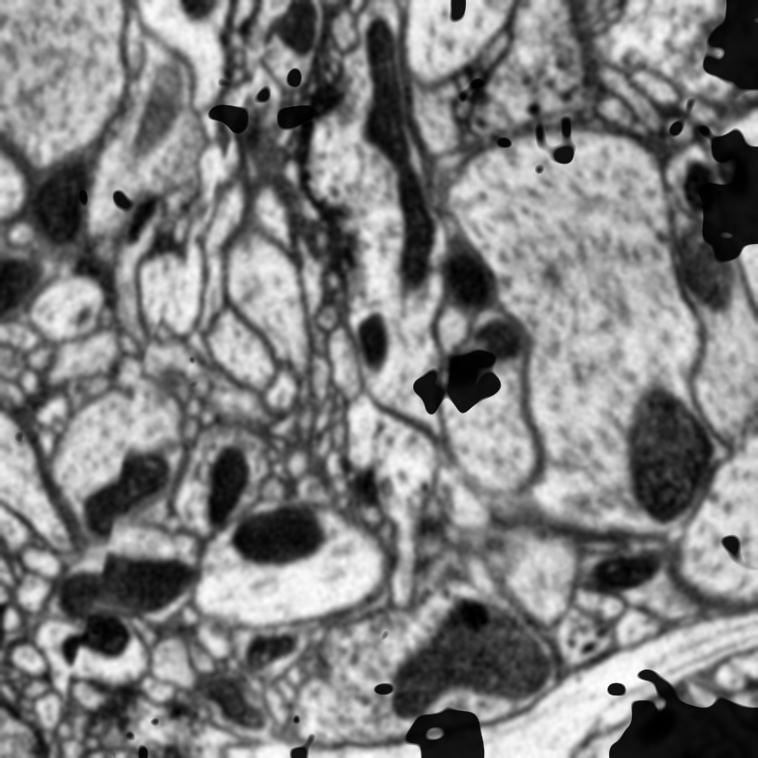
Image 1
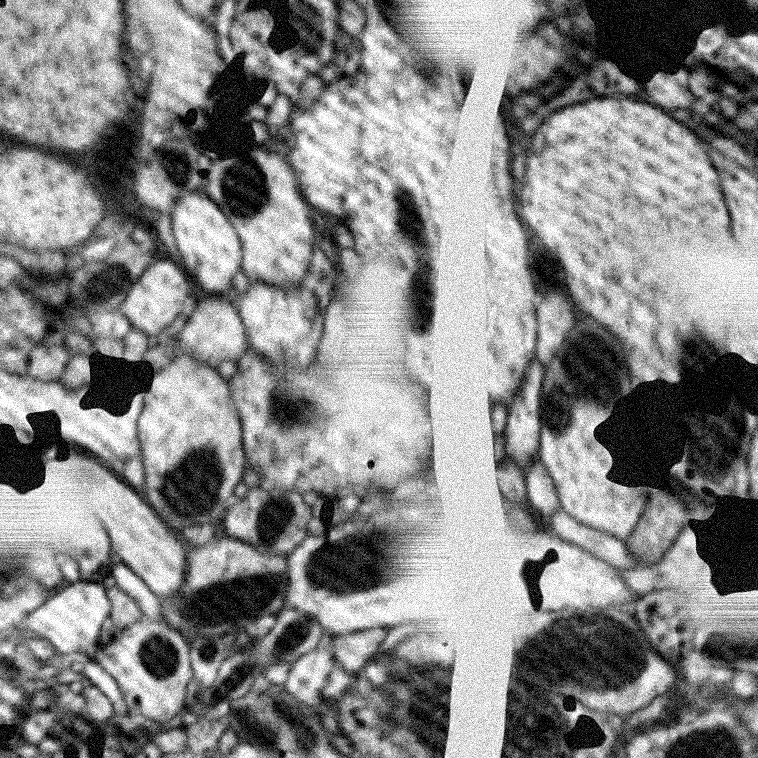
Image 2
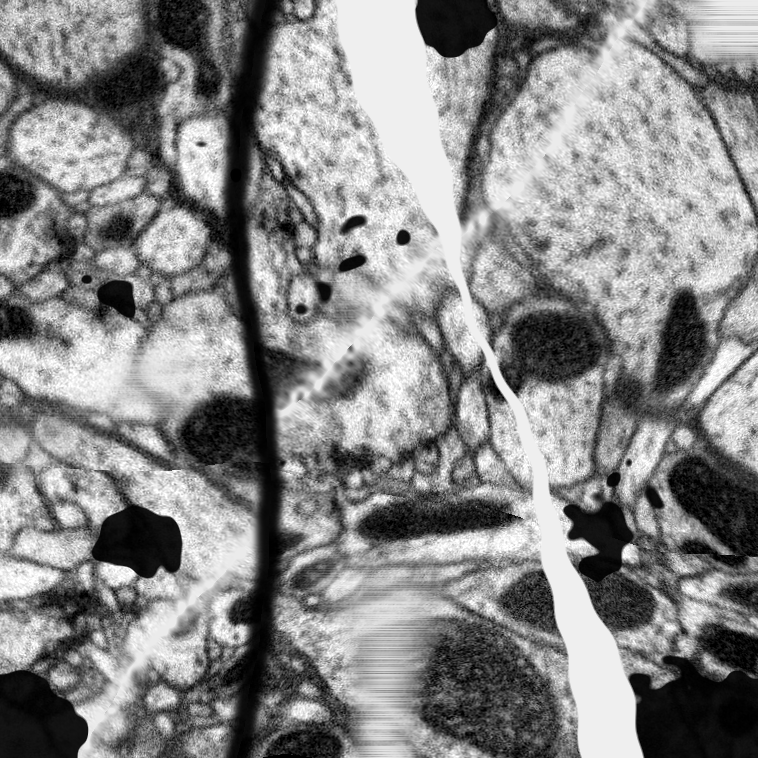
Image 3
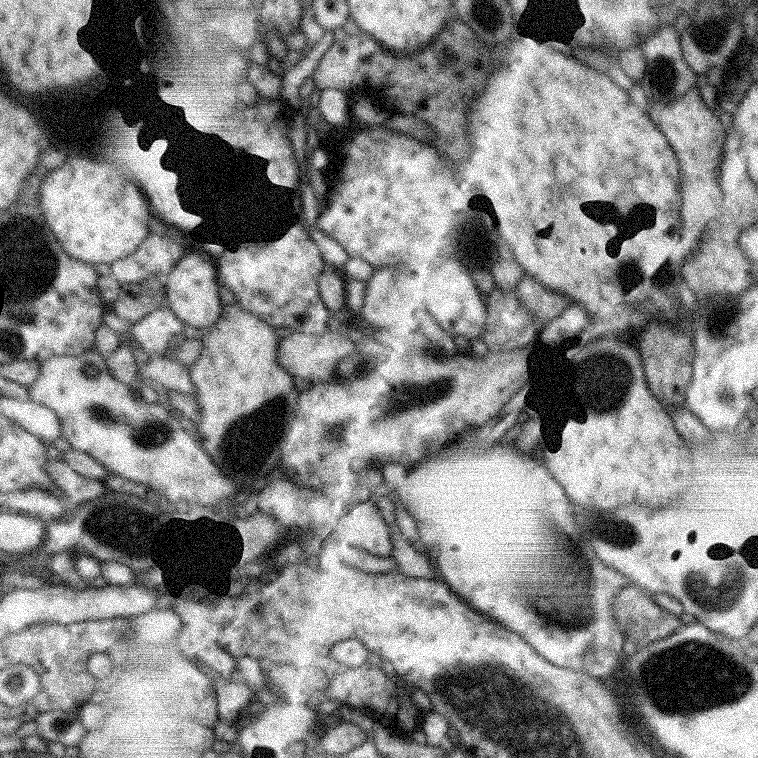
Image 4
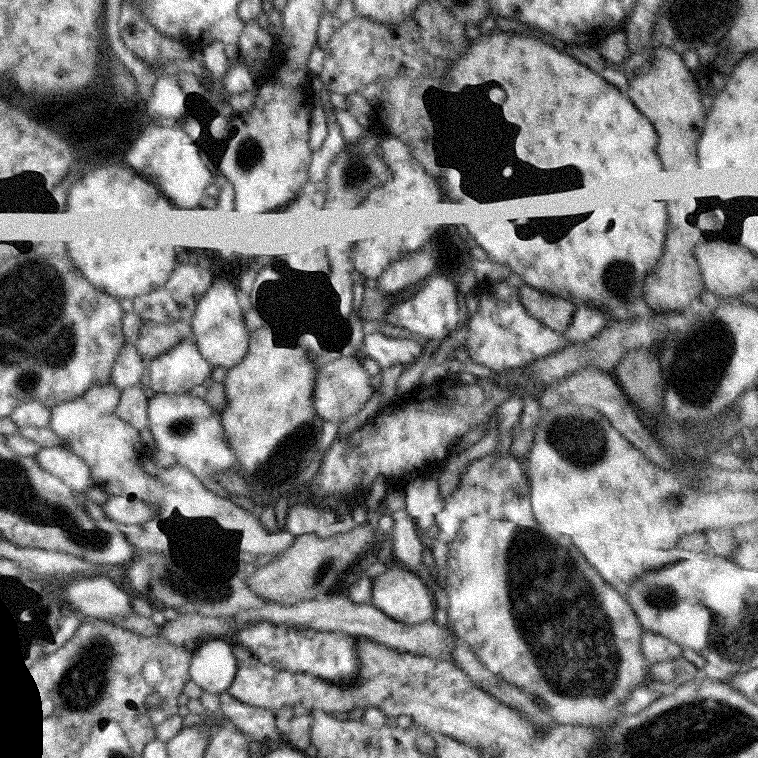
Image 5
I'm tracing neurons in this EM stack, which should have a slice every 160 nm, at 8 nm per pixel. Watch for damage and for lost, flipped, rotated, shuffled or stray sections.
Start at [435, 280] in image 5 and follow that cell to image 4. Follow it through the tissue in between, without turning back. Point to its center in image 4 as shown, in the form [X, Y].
[453, 301]

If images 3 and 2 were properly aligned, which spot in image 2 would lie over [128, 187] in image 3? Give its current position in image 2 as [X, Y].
[122, 238]

